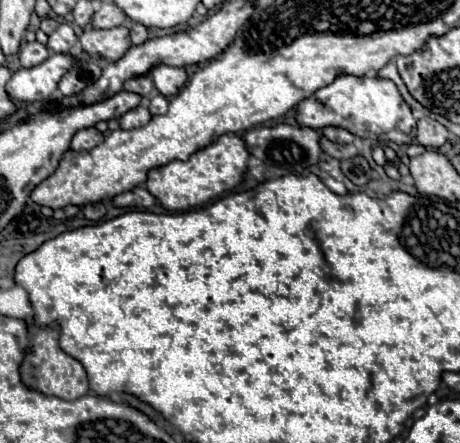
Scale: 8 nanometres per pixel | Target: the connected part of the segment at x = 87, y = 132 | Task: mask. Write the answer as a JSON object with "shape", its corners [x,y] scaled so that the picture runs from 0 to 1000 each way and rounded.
{"shape":[[[183,289],[183,293],[170,293],[161,302],[152,334],[157,339],[196,339],[209,325],[217,325],[222,316],[226,316],[226,302],[222,298],[213,298],[209,289]]]}

